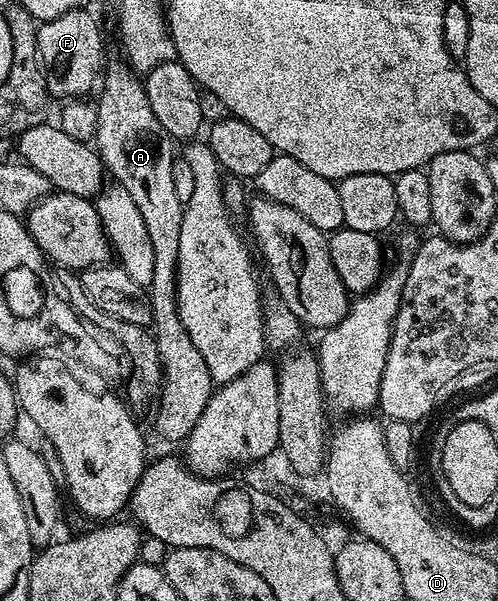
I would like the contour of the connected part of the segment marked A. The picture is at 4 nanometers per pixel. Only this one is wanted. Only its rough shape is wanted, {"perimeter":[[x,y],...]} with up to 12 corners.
{"perimeter":[[108,61],[93,142],[153,244],[155,430],[182,443],[213,393],[177,304],[177,146],[144,79]]}

